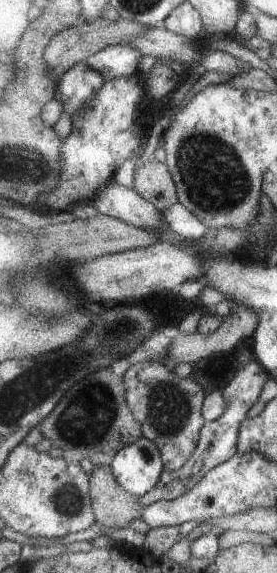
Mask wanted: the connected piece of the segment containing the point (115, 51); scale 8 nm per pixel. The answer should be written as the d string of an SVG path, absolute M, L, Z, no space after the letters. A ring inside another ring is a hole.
M130 42L105 47L86 61L106 80L131 76L138 70L142 53Z

